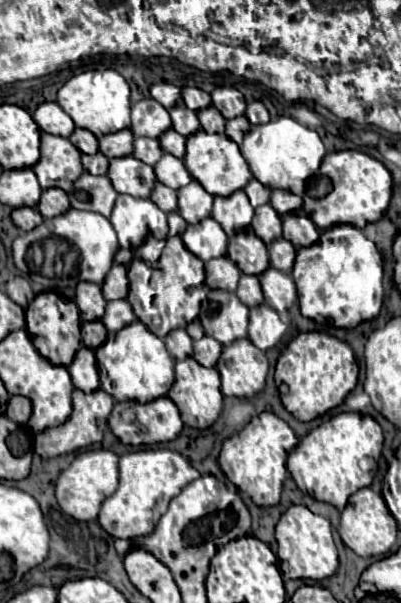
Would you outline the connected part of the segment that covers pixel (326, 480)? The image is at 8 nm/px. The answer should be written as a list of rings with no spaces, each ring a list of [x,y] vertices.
[[[341,412],[301,438],[301,442],[287,458],[287,468],[296,486],[304,494],[343,510],[347,498],[353,492],[373,482],[383,442],[381,426],[371,416]]]

